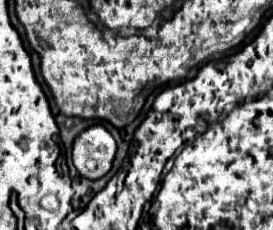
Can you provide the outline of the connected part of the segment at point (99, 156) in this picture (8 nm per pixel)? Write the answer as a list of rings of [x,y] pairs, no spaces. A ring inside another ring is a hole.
[[[94,125],[94,127],[82,131],[74,139],[73,169],[86,179],[92,179],[92,181],[100,179],[110,171],[114,155],[116,155],[114,137],[102,125]]]

